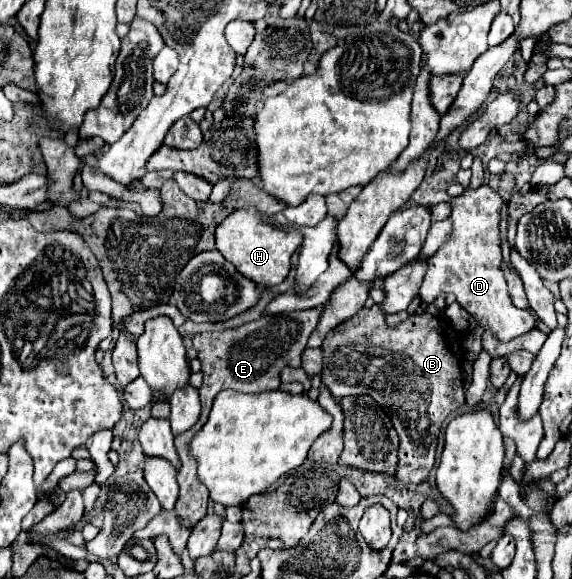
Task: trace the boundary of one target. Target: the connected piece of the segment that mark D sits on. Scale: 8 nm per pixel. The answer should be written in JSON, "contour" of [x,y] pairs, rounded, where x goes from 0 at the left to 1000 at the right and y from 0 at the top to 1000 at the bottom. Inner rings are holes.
{"contour":[[[851,318],[827,328],[816,325],[788,352],[788,415],[781,415],[750,449],[747,470],[733,501],[740,522],[753,525],[767,508],[795,508],[795,518],[813,532],[841,566],[855,566],[879,591],[925,573],[935,563],[932,542],[897,528],[886,487],[876,466],[876,356],[879,345]]]}

